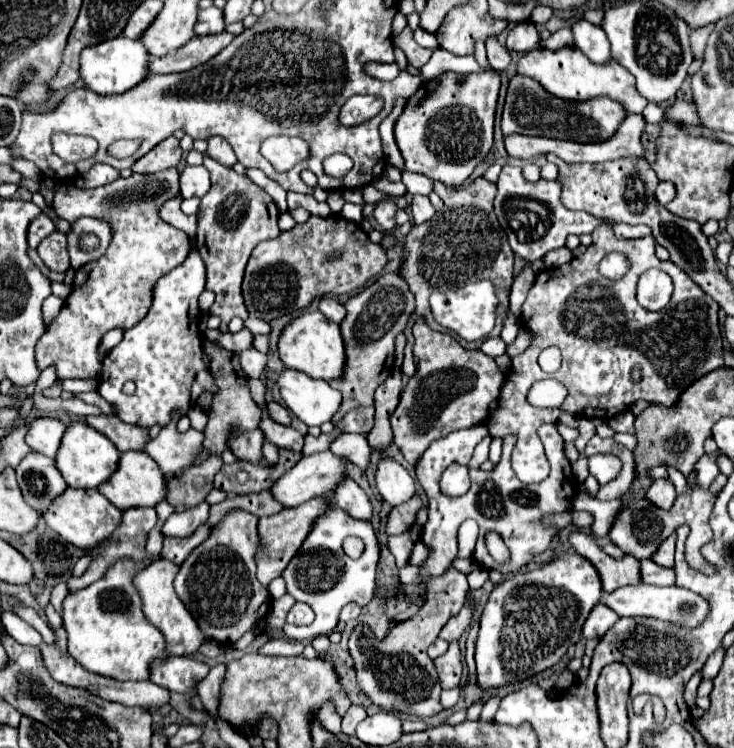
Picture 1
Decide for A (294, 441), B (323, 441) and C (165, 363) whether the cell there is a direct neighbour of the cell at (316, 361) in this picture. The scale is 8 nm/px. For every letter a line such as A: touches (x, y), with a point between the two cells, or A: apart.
A: apart
B: apart
C: apart

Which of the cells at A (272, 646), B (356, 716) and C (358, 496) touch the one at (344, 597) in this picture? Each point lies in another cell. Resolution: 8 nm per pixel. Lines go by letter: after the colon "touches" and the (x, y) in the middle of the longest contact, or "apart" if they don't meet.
A: touches (296, 640)
B: apart
C: touches (349, 513)

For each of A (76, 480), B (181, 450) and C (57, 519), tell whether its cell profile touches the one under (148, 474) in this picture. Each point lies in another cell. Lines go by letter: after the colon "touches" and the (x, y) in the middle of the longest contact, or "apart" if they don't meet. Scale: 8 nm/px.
A: touches (112, 472)
B: touches (155, 462)
C: touches (109, 500)

